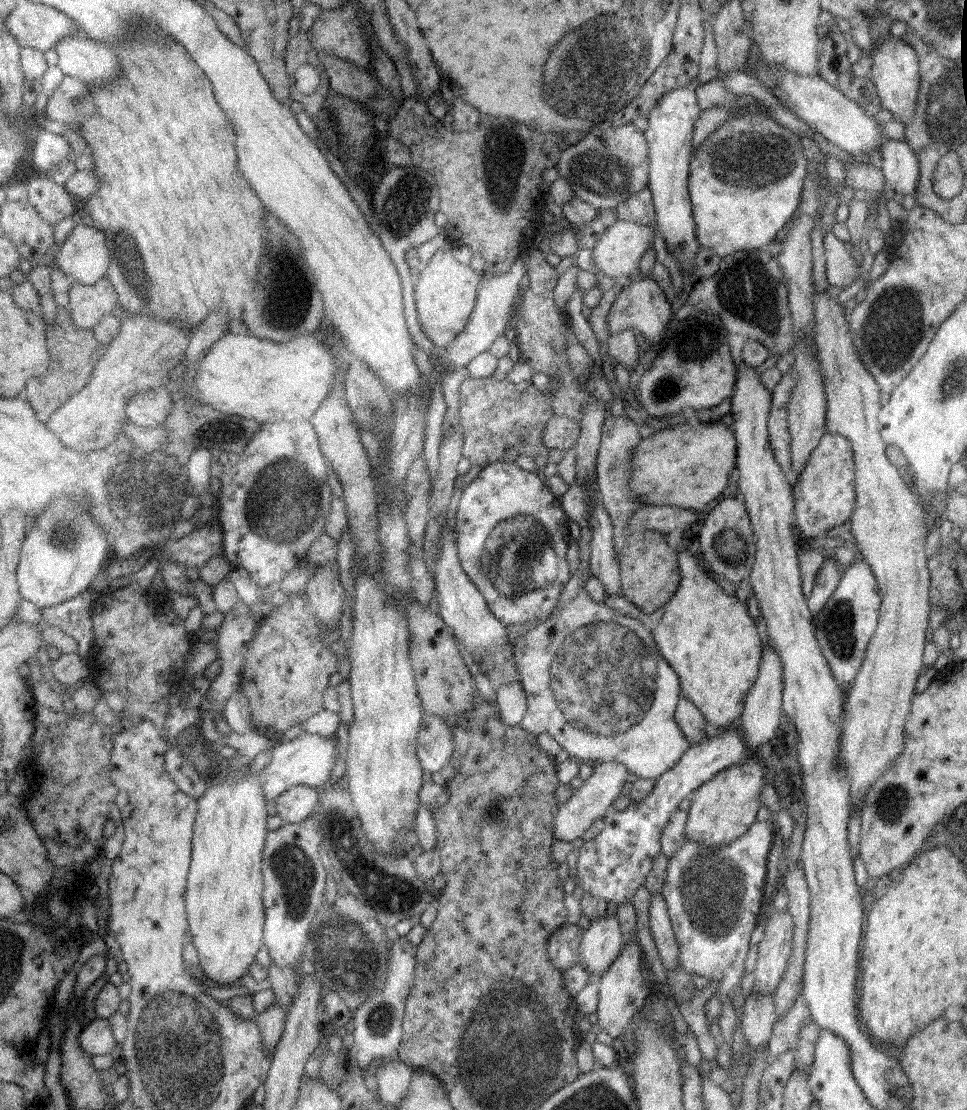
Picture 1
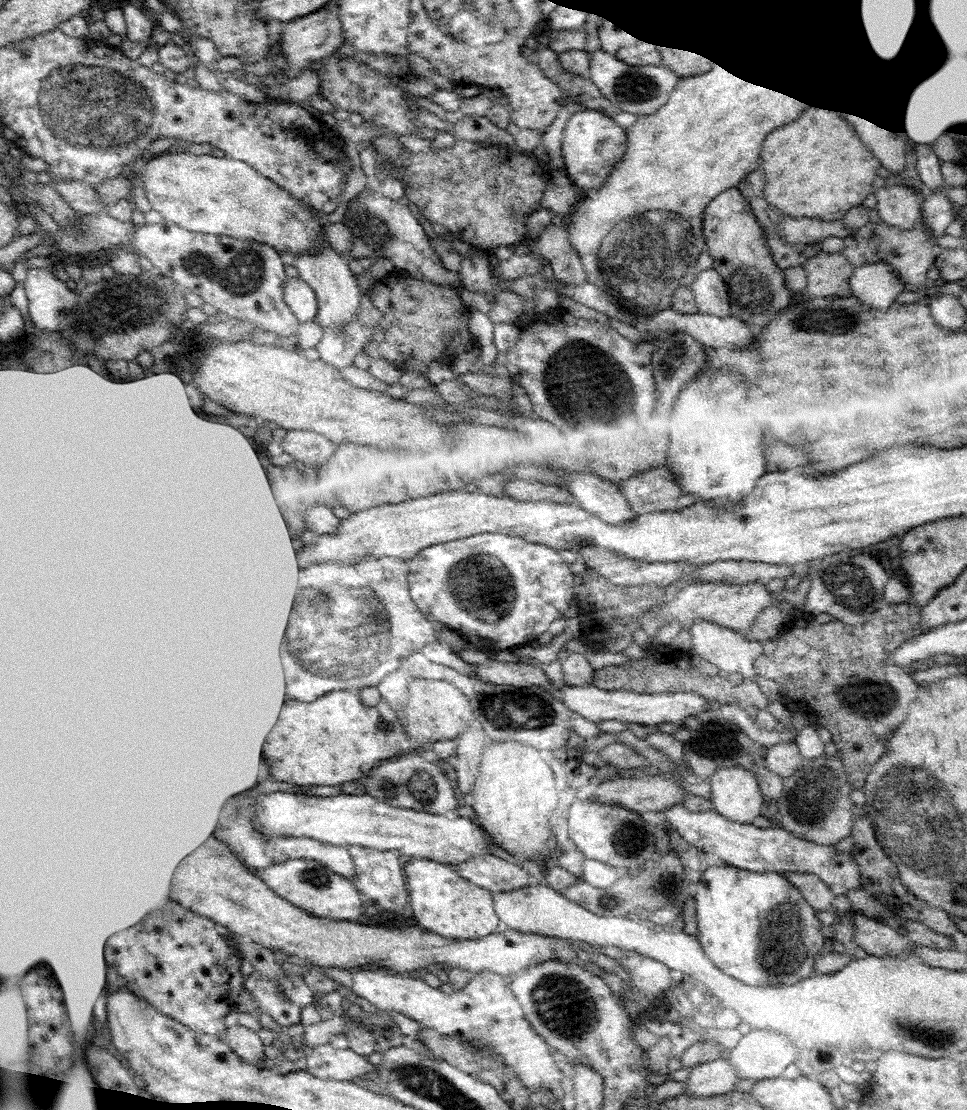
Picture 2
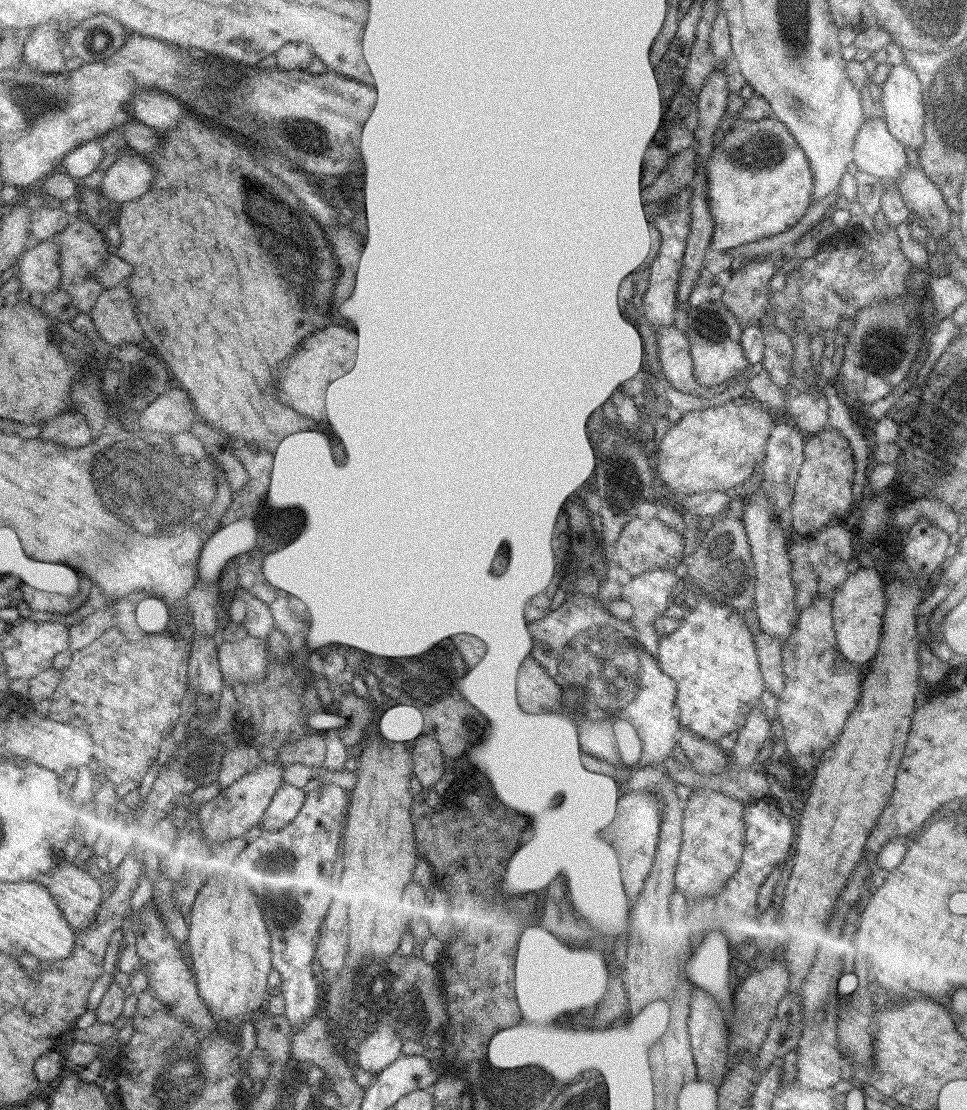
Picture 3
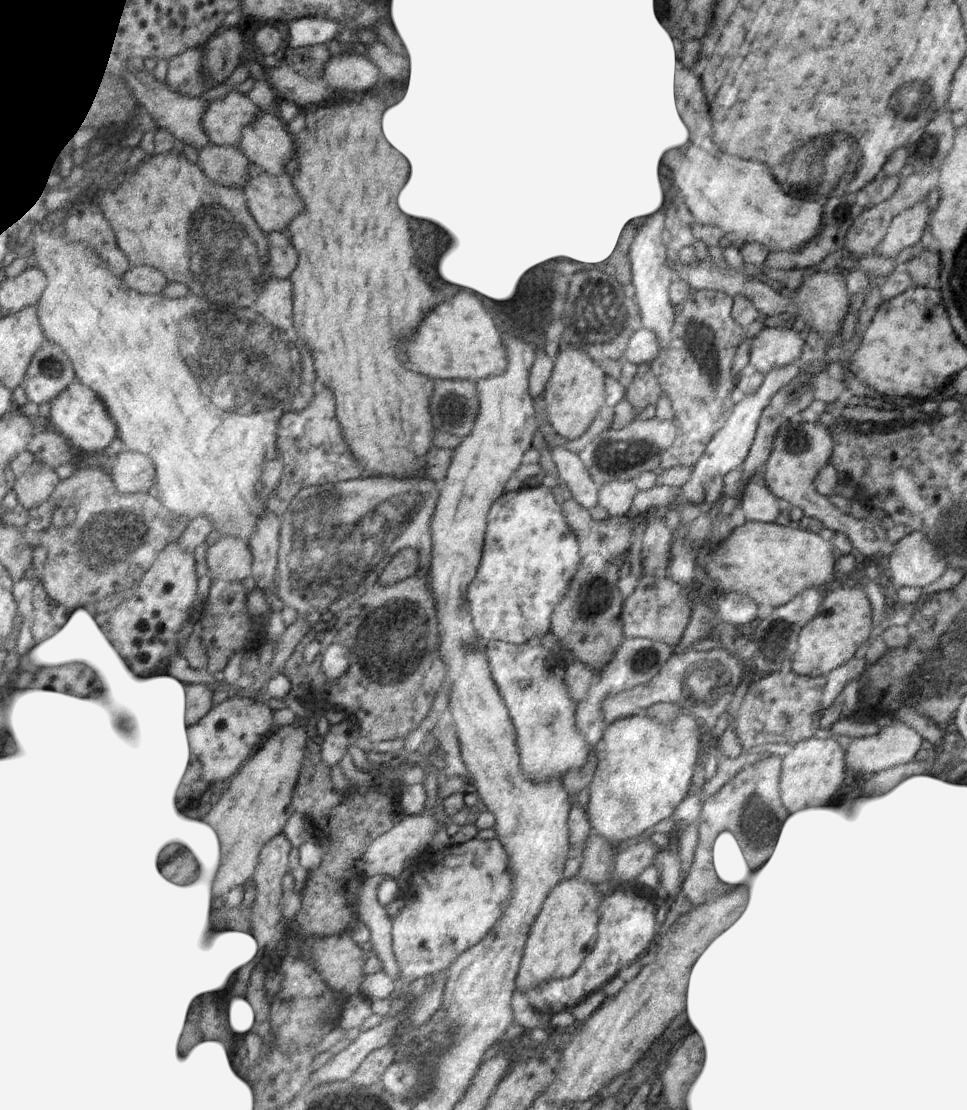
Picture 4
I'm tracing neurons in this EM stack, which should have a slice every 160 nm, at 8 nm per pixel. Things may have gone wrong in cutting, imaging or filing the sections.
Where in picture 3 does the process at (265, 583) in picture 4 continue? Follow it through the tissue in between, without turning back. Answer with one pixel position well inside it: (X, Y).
(255, 615)

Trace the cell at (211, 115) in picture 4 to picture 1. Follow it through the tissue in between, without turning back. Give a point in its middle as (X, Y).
(3, 257)

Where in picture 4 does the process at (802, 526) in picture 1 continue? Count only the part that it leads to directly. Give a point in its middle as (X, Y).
(843, 623)

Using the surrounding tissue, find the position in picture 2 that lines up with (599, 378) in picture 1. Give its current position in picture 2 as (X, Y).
(622, 719)

